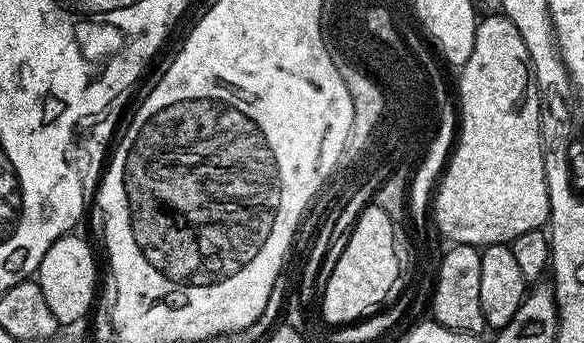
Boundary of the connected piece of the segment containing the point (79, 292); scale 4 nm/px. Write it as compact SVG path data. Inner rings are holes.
M78 234L61 236L43 254L43 262L37 268L35 281L42 288L47 300L47 307L57 319L58 325L73 324L90 315L99 291L99 273L97 264L93 261L93 252L89 244Z

